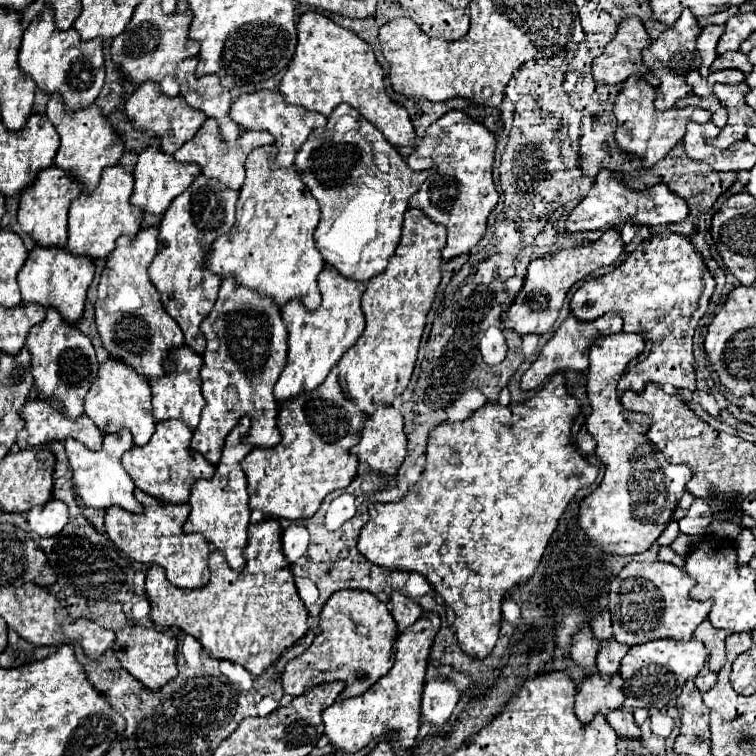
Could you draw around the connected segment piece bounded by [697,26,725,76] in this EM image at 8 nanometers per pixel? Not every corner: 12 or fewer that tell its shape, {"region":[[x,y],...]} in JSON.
{"region":[[705,26],[697,50],[703,60],[699,72],[709,74],[717,58],[715,46],[723,26]]}

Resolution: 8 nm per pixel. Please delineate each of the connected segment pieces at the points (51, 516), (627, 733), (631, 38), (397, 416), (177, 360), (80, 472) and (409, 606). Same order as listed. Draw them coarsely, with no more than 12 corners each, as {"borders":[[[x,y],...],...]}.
{"borders":[[[49,500],[29,510],[35,534],[55,536],[67,524],[67,504]],[[611,710],[607,722],[625,738],[639,738],[631,712]],[[637,16],[625,18],[593,78],[621,84],[649,74],[641,52],[651,42]],[[376,403],[351,452],[383,476],[407,456],[403,414]],[[169,350],[165,374],[149,380],[155,422],[197,428],[201,354]],[[129,430],[107,434],[99,452],[67,438],[73,484],[87,506],[143,506],[121,466]],[[391,592],[389,610],[399,630],[423,614],[415,600]]]}

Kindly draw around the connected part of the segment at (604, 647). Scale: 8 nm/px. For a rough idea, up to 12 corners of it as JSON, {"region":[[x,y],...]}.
{"region":[[615,638],[597,652],[597,668],[605,674],[619,672],[629,646]]}

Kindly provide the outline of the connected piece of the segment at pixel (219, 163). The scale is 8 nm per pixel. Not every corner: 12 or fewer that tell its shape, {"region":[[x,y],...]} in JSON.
{"region":[[207,118],[175,158],[233,190],[245,182],[245,158],[273,144],[269,132],[245,130],[237,144]]}

